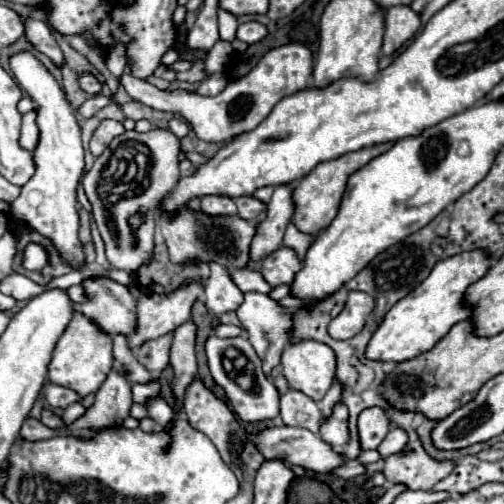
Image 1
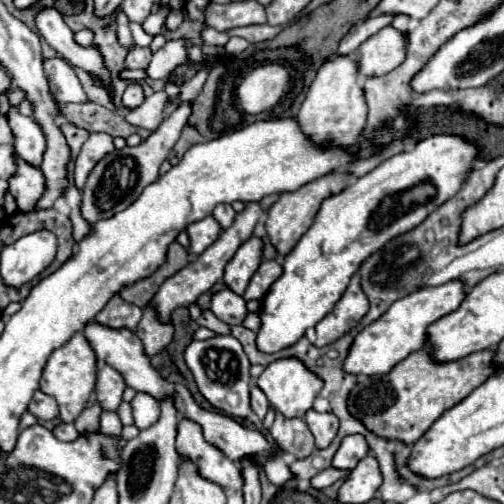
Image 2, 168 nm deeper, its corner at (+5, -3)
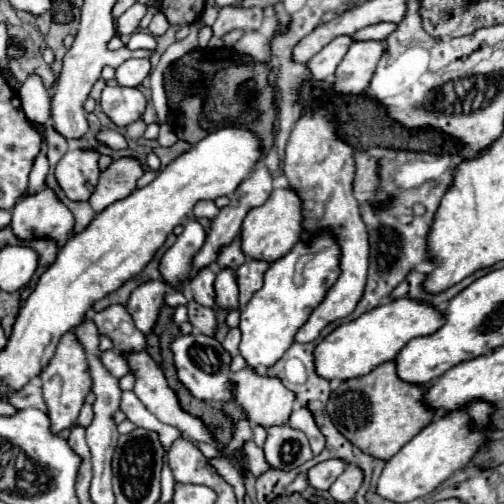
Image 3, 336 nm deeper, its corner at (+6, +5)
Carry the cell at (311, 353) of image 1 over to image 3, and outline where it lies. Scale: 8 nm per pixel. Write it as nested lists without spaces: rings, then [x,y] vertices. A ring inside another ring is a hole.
[[[244,368],[232,374],[232,396],[234,396],[234,402],[240,406],[240,410],[244,412],[244,416],[262,428],[288,424],[288,416],[294,406],[294,394],[286,390],[278,378],[256,374],[250,368]]]

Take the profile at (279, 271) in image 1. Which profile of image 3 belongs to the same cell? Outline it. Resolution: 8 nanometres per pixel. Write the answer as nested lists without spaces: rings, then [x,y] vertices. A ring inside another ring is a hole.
[[[246,260],[236,270],[236,282],[238,282],[238,288],[240,288],[238,300],[240,300],[242,308],[248,304],[252,294],[262,288],[262,278],[264,278],[266,270],[268,270],[268,264],[260,262],[260,260]]]

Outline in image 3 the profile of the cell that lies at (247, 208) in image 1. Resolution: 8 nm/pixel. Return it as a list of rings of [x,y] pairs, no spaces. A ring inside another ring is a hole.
[[[200,202],[192,210],[192,216],[194,218],[210,218],[212,220],[216,214],[218,214],[218,208],[214,206],[214,202]]]

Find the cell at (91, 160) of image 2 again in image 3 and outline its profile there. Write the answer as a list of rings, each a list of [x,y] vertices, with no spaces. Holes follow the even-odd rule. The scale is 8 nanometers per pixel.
[[[70,150],[56,164],[54,176],[64,194],[74,202],[86,202],[96,188],[100,176],[98,170],[98,152]]]

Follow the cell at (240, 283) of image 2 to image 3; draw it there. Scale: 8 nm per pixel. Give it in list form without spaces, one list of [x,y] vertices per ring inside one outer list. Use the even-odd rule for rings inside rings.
[[[224,268],[218,272],[216,280],[214,280],[214,288],[216,288],[216,304],[214,310],[238,310],[238,284],[236,284],[236,276],[234,270]]]

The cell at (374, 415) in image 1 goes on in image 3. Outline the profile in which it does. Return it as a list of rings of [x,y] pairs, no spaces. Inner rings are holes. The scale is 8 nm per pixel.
[[[338,458],[316,464],[314,468],[308,470],[308,484],[316,490],[328,490],[332,486],[332,482],[342,474],[344,468],[346,468],[346,464]]]

